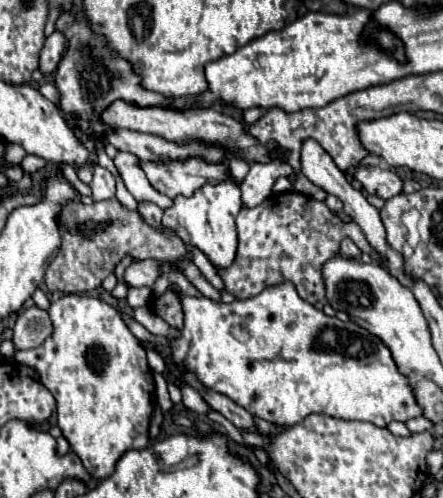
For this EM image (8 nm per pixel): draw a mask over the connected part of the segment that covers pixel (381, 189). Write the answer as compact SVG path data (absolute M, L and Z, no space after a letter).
M355 166L347 170L353 178L357 178L367 194L375 194L383 200L389 200L403 192L403 180L385 166L361 166L355 172Z

